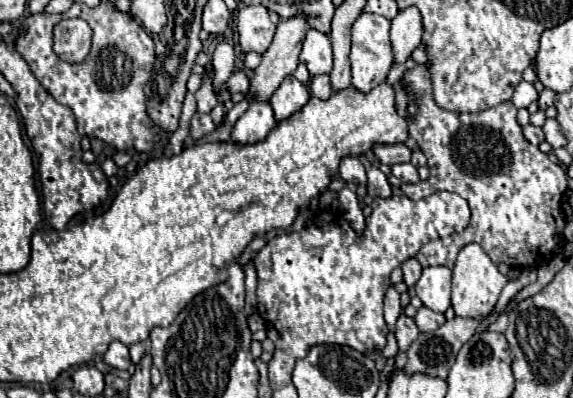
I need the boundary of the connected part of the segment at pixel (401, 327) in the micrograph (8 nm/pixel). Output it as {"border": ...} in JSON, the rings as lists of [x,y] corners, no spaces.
{"border":[[[400,315],[400,319],[396,321],[396,333],[394,335],[396,335],[396,341],[398,341],[398,349],[402,353],[406,353],[410,349],[410,345],[414,343],[414,339],[418,337],[418,329],[416,329],[414,319]]]}

